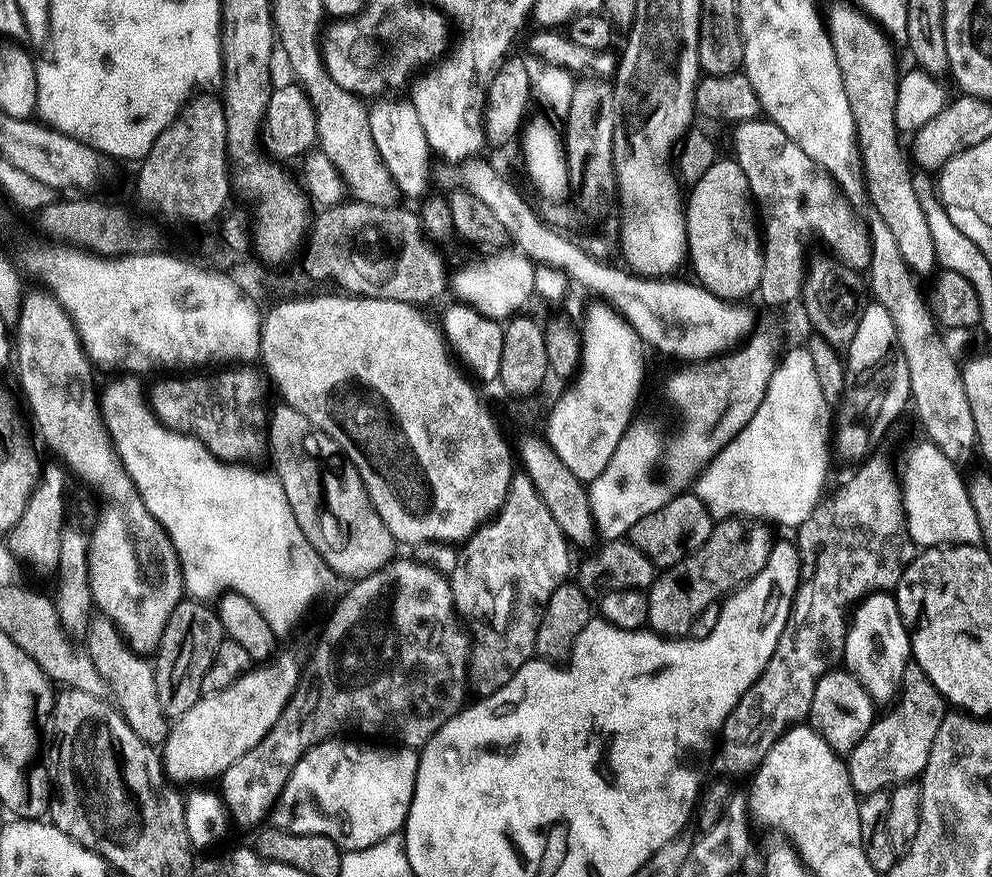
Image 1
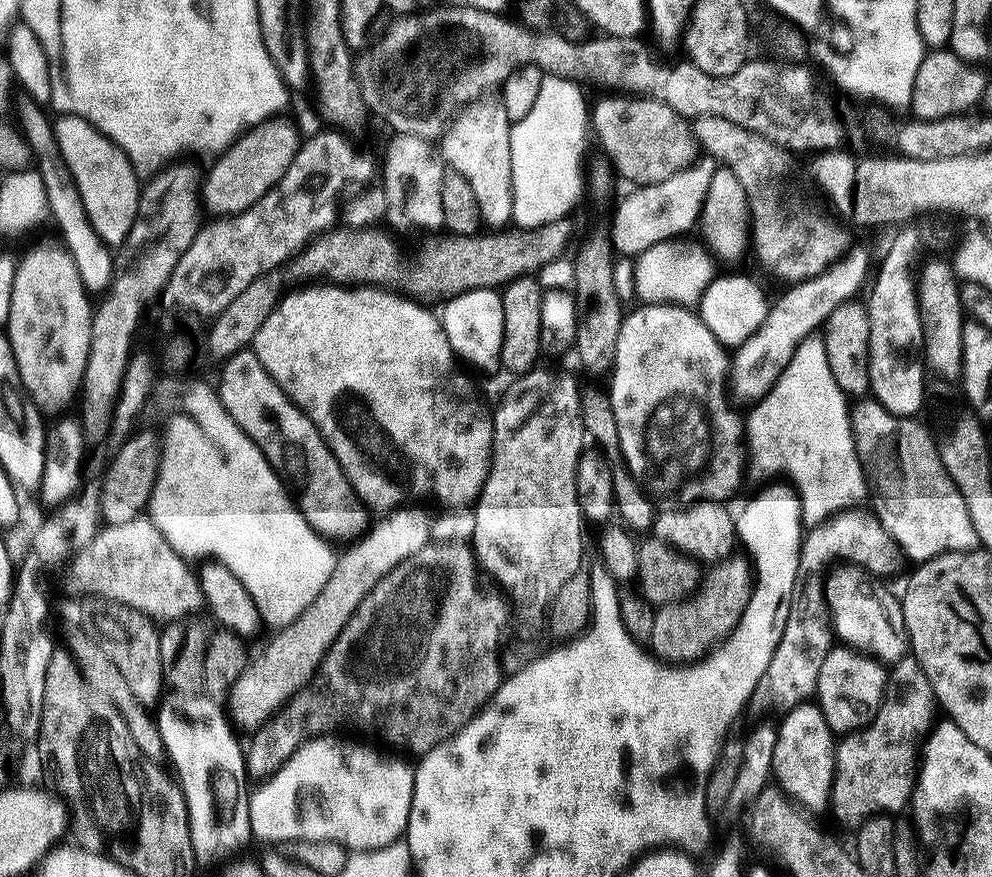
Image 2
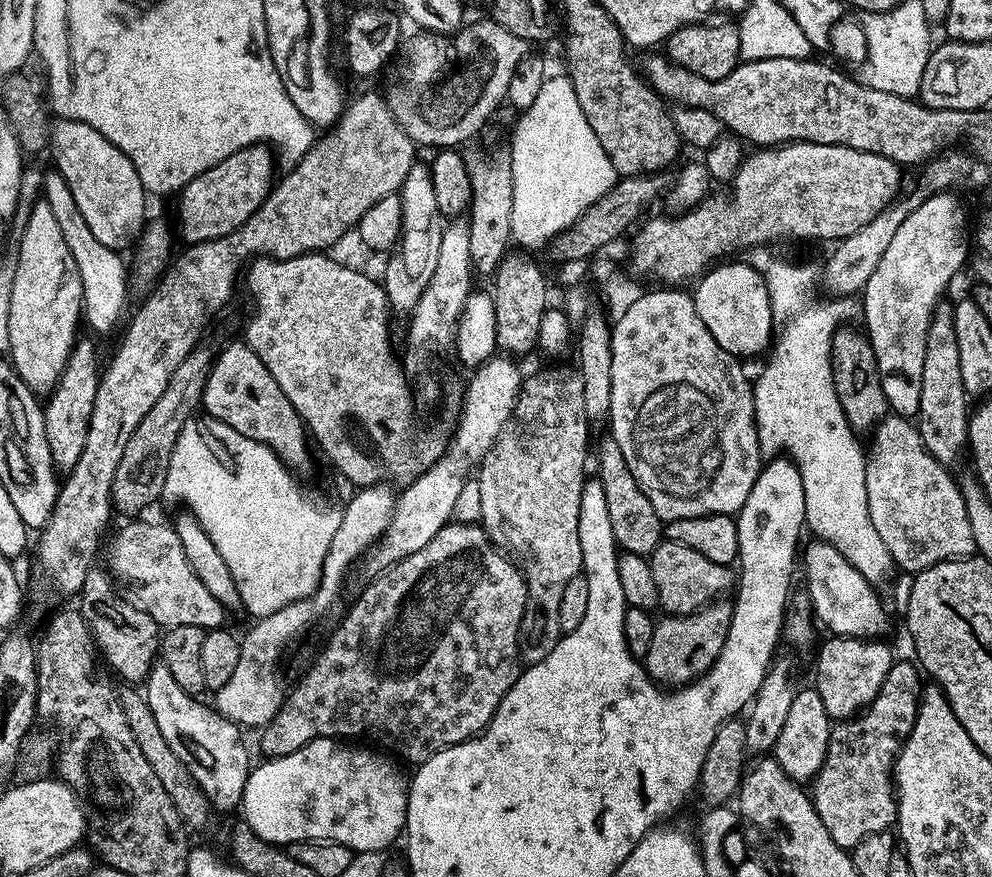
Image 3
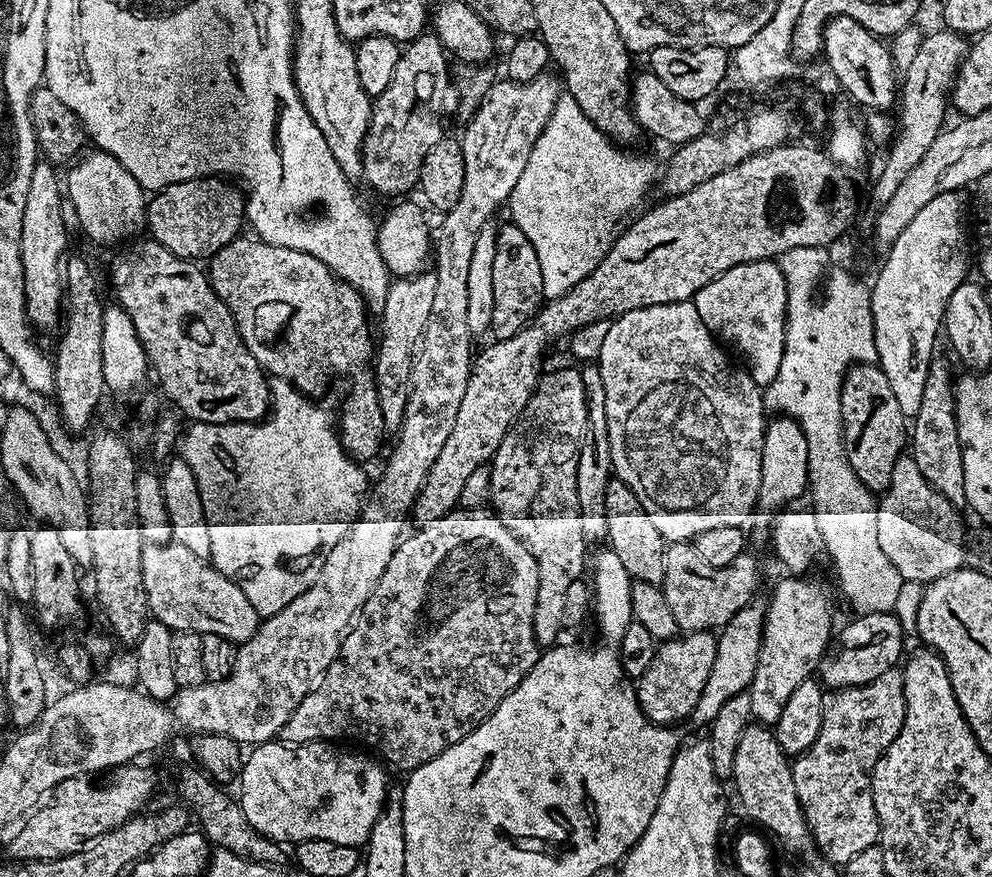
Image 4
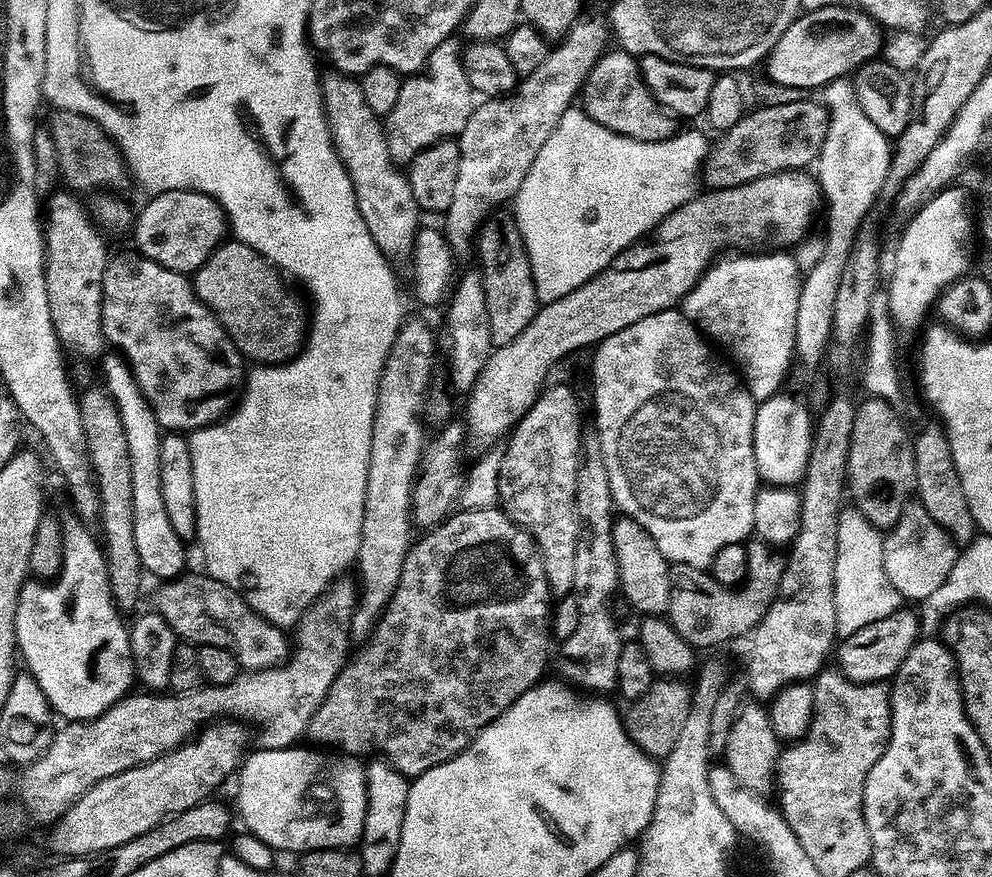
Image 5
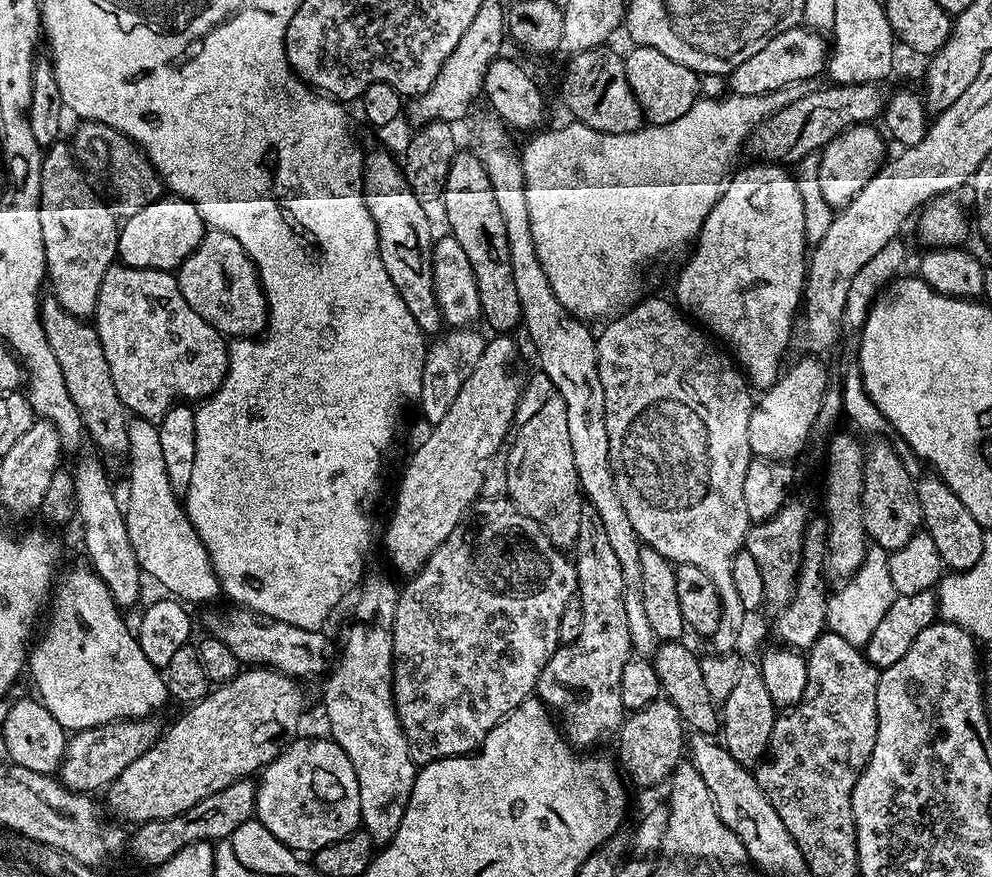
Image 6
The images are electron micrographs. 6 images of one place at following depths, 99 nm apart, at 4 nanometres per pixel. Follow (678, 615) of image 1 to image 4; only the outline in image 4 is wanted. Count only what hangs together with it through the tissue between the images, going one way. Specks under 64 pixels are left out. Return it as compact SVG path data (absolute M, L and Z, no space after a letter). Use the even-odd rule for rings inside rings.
M689 632L677 634L670 640L665 640L657 647L654 654L654 662L650 662L646 674L642 674L640 680L635 681L636 700L640 703L640 709L644 719L651 724L662 724L665 726L679 725L679 720L688 720L692 711L698 706L698 702L704 693L706 682L712 673L714 658L716 657L717 637L712 632Z

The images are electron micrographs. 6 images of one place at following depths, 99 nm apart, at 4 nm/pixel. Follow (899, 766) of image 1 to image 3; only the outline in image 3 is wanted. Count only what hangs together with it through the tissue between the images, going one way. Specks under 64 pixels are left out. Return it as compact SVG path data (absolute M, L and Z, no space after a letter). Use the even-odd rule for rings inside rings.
M897 659L893 663L890 674L886 674L878 694L868 703L868 707L863 712L855 718L833 723L826 758L818 774L811 781L810 795L812 805L818 810L818 818L822 818L826 830L830 830L830 838L834 838L834 842L838 842L838 846L845 850L856 848L858 842L862 842L862 838L870 834L889 831L896 823L896 794L894 791L896 755L900 752L900 747L904 745L914 726L922 695L921 669L911 659L909 660Z

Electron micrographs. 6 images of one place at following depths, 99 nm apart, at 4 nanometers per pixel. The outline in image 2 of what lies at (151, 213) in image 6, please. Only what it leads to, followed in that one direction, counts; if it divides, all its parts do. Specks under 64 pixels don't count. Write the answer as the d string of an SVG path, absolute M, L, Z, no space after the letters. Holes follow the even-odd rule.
M269 118L255 128L249 128L235 144L228 145L221 160L209 174L207 172L202 182L202 196L207 207L209 204L216 211L217 217L244 212L261 200L280 181L282 174L286 174L290 162L294 162L302 136L296 133L294 125L278 119L282 118Z

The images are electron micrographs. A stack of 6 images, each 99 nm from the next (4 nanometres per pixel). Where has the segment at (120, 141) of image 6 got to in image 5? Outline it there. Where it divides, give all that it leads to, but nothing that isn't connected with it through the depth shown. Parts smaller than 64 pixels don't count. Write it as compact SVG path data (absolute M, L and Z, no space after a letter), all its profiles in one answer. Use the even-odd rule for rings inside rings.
M65 108L55 109L53 116L46 120L50 134L54 134L54 146L58 149L58 172L69 189L77 193L92 192L95 188L104 188L109 184L112 188L120 188L129 183L130 173L120 147L110 139L106 130L98 126L86 114L78 114Z

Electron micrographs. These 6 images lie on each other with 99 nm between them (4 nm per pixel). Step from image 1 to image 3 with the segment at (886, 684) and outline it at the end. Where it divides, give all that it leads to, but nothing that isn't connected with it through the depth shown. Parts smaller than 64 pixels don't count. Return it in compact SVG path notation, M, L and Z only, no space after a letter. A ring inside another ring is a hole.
M819 538L809 539L809 544L805 543L802 548L802 572L808 579L808 596L812 599L812 604L816 607L814 616L829 628L829 633L837 636L858 636L861 638L880 638L888 628L888 612L884 609L884 604L880 601L880 596L874 585L862 578L858 570L849 560L845 558L832 544L825 544Z

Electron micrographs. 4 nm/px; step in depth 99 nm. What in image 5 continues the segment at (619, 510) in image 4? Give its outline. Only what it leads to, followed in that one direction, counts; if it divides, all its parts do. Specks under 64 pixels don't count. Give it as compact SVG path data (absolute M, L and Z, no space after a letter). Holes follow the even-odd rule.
M624 514L613 523L614 548L620 567L620 587L622 596L629 600L640 614L658 616L668 611L670 590L672 589L673 565L658 550L654 538L631 516Z

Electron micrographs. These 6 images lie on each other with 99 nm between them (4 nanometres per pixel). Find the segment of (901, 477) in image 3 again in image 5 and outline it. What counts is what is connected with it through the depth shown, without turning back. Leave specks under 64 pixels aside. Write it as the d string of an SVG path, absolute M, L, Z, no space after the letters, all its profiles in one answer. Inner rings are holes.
M919 502L909 503L896 525L887 529L884 536L882 562L886 578L894 582L894 590L898 590L905 601L927 601L928 596L946 582L946 574L950 574L957 555L958 545L952 535Z

